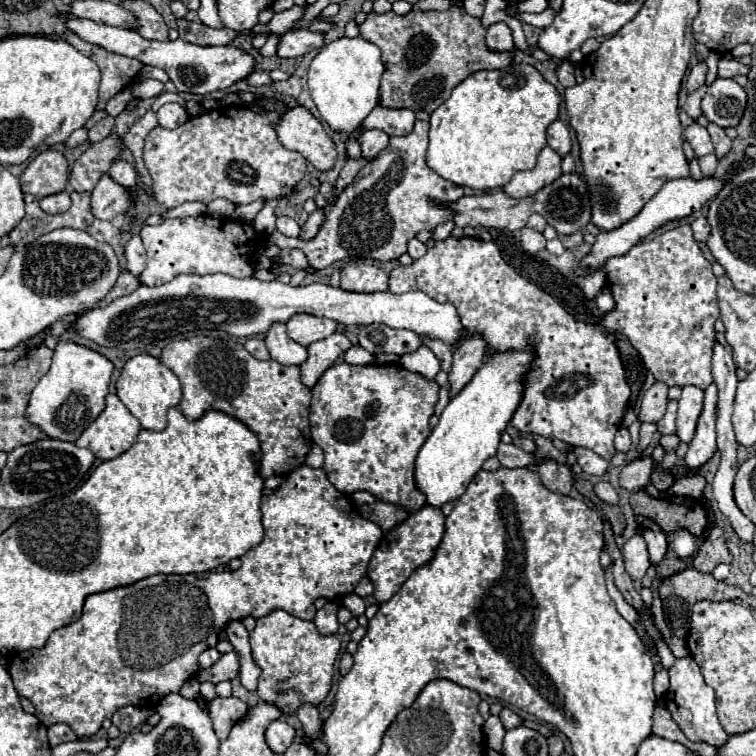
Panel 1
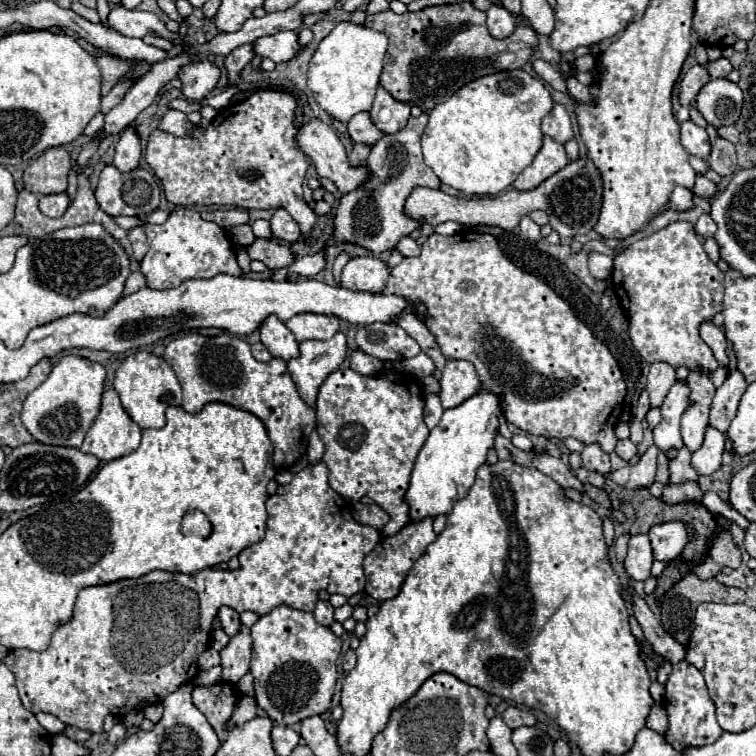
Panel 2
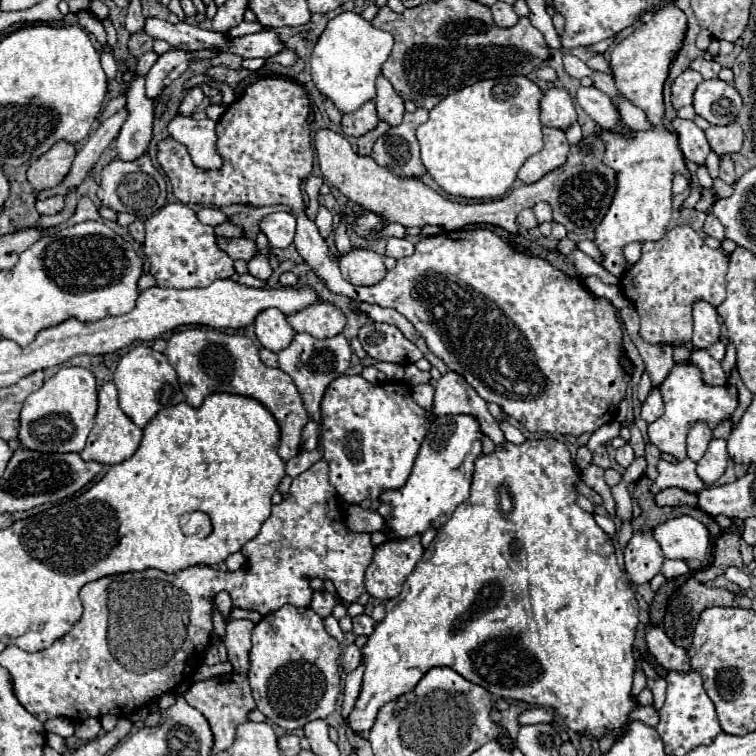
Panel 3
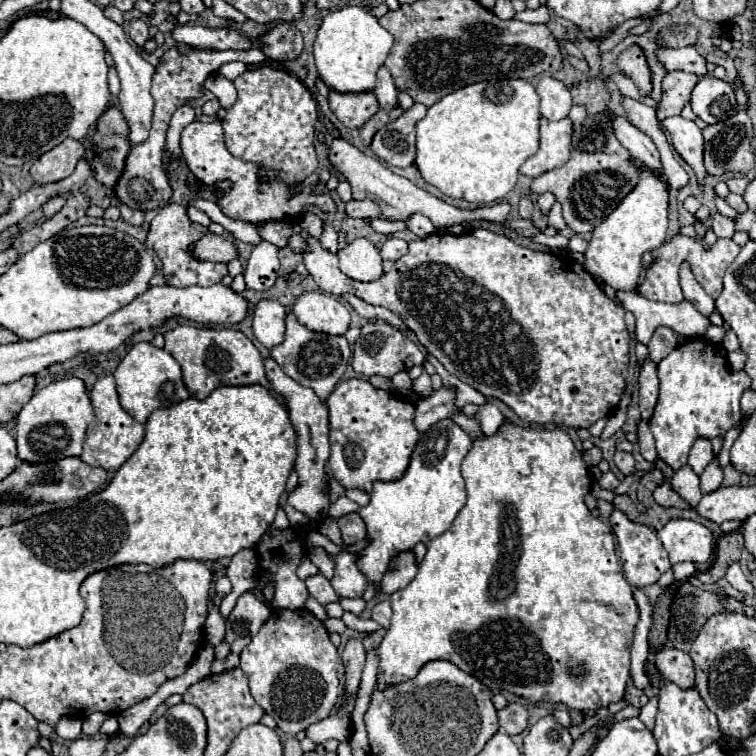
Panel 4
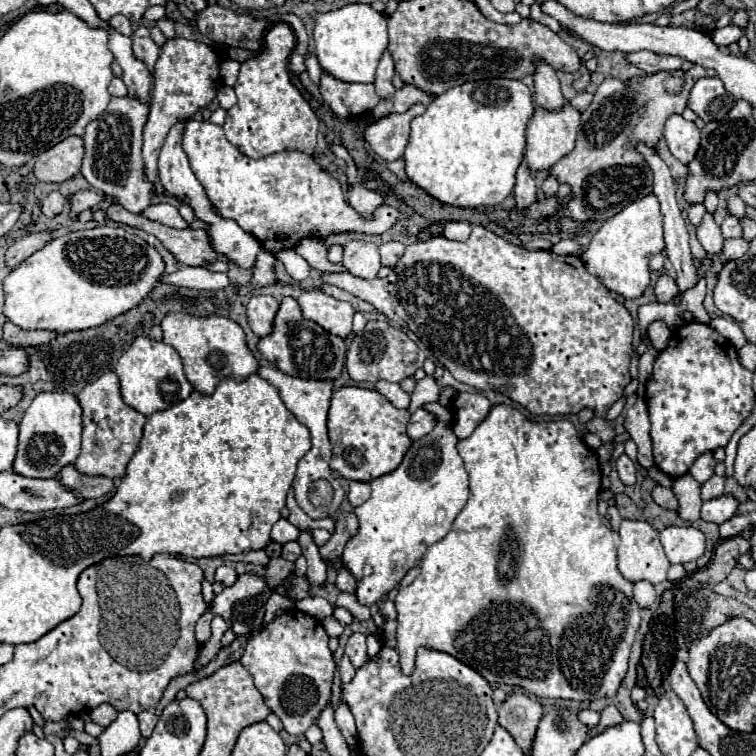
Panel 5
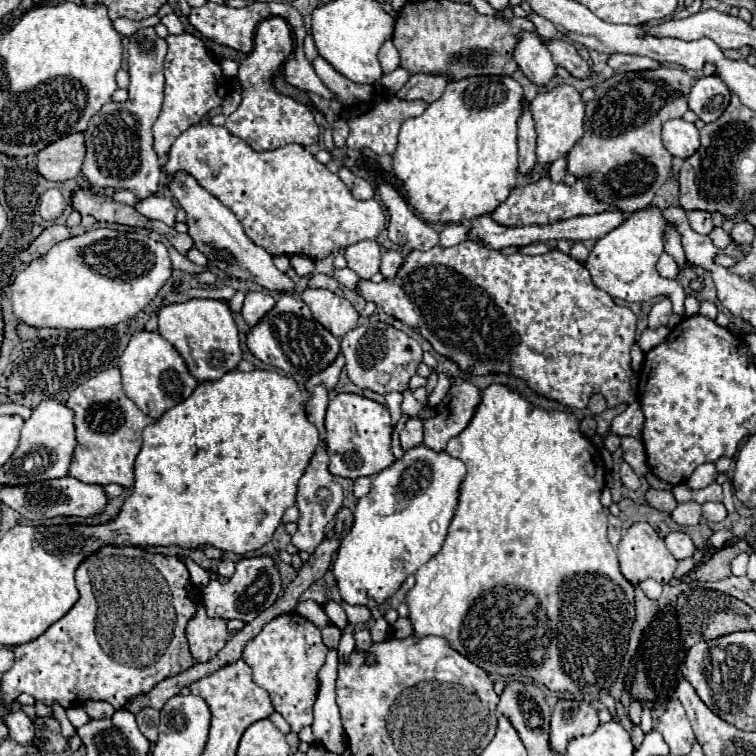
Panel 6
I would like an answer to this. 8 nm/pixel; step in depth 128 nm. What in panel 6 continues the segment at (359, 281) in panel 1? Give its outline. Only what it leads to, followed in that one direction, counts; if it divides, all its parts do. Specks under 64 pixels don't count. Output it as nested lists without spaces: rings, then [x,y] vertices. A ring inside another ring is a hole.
[[[362,240],[346,248],[348,268],[364,280],[370,280],[380,270],[380,256],[382,250],[376,240]]]

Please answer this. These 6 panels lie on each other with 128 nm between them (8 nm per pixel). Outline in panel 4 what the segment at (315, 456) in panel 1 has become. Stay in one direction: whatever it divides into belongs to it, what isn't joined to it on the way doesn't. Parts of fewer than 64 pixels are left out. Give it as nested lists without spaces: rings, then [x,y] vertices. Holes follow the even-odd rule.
[[[288,314],[288,318],[286,318],[284,342],[272,348],[272,358],[282,366],[282,370],[292,380],[296,380],[300,386],[312,388],[316,392],[316,396],[320,396],[322,402],[330,396],[330,392],[334,390],[334,386],[346,372],[346,368],[350,364],[350,356],[352,356],[350,344],[344,336],[328,336],[328,334],[310,332],[308,328],[298,324],[294,314]]]

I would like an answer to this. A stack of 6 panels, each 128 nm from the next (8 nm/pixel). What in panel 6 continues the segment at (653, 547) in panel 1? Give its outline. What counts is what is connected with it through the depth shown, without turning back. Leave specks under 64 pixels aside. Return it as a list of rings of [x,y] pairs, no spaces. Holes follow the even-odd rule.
[[[670,532],[666,538],[664,538],[664,544],[666,548],[670,550],[670,554],[676,558],[676,560],[682,560],[682,558],[690,558],[694,552],[696,552],[696,546],[692,542],[692,538],[684,532]]]

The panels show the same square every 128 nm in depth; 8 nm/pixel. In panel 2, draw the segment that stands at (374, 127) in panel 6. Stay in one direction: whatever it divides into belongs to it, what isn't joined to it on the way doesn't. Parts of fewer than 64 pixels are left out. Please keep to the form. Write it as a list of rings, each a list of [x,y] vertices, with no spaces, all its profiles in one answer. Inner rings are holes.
[[[426,114],[410,118],[404,130],[400,130],[398,134],[386,134],[378,144],[372,146],[372,152],[366,160],[368,180],[360,184],[360,188],[344,194],[336,208],[332,232],[332,240],[336,244],[350,242],[374,254],[380,254],[384,250],[394,250],[400,238],[408,236],[412,230],[424,224],[422,220],[414,220],[404,212],[404,202],[416,186],[426,186],[434,190],[440,188],[438,176],[422,160],[420,136],[426,124],[428,124]]]

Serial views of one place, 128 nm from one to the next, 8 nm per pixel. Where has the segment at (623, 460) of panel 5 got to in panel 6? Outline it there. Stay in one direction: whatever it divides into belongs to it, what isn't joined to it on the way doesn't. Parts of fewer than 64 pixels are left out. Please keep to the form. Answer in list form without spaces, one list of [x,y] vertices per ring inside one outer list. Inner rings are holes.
[[[622,462],[622,468],[620,468],[620,480],[622,480],[622,484],[624,484],[626,488],[630,488],[630,490],[638,490],[638,488],[640,488],[640,480],[638,480],[636,472],[634,472],[626,462]]]

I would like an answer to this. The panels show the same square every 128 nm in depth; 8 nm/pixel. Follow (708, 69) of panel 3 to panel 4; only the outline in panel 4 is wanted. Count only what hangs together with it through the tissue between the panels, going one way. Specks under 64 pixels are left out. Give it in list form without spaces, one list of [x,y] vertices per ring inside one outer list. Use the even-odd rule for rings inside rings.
[[[692,46],[686,48],[660,48],[658,60],[664,64],[668,72],[682,70],[682,72],[694,72],[698,76],[706,76],[706,58],[700,56]]]

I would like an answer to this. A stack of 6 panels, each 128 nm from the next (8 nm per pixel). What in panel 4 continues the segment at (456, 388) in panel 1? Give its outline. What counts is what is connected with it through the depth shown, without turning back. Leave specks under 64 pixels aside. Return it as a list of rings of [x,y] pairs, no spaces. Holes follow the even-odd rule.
[[[442,386],[432,396],[428,396],[426,400],[416,404],[416,420],[414,422],[420,432],[426,432],[432,424],[436,424],[442,418],[450,418],[456,412],[460,412],[460,408],[456,406],[456,388]]]

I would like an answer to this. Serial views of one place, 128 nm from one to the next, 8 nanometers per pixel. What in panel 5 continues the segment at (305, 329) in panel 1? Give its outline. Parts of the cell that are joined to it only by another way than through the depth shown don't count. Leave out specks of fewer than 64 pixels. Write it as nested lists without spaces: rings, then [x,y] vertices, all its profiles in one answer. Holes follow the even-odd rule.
[[[312,290],[312,292],[302,292],[298,304],[306,320],[320,324],[324,330],[340,338],[350,336],[354,308],[348,302],[336,300],[320,290]]]

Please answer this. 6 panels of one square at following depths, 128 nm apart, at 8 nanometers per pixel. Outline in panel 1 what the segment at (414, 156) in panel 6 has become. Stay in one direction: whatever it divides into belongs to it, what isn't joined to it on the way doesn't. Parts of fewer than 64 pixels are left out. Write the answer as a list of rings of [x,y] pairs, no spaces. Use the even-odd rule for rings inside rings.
[[[530,64],[474,72],[432,112],[426,164],[458,186],[482,192],[502,188],[516,172],[536,166],[538,152],[546,146],[546,126],[558,118],[558,108],[558,90]]]

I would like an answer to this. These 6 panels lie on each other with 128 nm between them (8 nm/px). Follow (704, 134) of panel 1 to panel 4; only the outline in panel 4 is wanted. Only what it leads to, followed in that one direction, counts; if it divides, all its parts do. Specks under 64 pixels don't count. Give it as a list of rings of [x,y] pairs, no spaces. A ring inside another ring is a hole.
[[[615,73],[610,77],[610,79],[617,86],[622,95],[638,100],[642,103],[645,102],[648,106],[657,105],[657,102],[652,97],[642,96],[630,78],[619,73]],[[670,116],[662,120],[662,126],[672,136],[672,146],[684,158],[684,162],[698,174],[698,180],[704,182],[706,168],[704,168],[704,138],[702,130],[692,122],[684,120],[682,116]]]

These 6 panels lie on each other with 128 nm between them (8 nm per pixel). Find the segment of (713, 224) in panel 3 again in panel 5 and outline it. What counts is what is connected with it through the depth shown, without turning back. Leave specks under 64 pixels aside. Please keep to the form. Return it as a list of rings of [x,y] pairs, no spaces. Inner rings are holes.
[[[726,216],[724,222],[720,224],[720,230],[722,230],[724,238],[740,238],[742,236],[742,226],[740,226],[738,218],[734,218],[734,216]]]

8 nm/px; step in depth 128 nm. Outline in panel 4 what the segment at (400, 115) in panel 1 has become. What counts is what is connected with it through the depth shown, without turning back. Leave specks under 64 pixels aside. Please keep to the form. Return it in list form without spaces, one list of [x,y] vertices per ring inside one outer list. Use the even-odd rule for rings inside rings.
[[[384,66],[378,70],[378,82],[376,82],[374,94],[378,98],[380,108],[396,108],[396,104],[398,104],[398,90],[394,86],[394,80],[392,80],[390,72]]]

